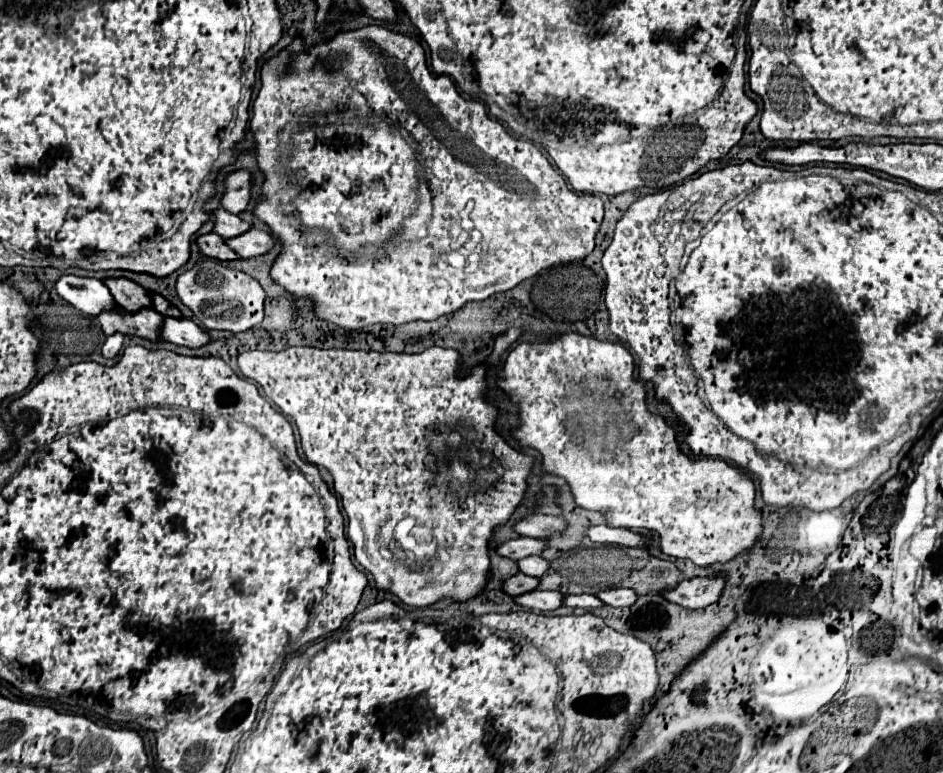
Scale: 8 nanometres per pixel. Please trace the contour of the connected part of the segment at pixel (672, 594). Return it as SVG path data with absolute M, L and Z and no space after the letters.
M691 578L679 582L671 590L663 590L661 596L683 608L705 608L711 602L719 600L719 594L725 586L725 578Z

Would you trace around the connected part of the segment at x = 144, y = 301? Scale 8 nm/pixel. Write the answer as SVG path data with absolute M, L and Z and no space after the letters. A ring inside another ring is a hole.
M109 278L105 280L105 286L111 290L115 302L119 302L119 306L131 314L143 308L151 308L153 304L149 292L127 278Z

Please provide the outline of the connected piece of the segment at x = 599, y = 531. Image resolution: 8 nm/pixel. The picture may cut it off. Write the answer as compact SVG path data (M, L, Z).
M605 524L589 526L585 536L597 544L621 544L621 546L639 546L639 548L643 548L643 544L645 544L643 536L623 530L623 528L609 528Z

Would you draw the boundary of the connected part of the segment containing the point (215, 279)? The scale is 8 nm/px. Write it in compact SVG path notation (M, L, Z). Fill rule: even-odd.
M203 260L191 270L183 272L177 278L177 296L185 306L193 310L193 314L203 322L207 330L215 328L237 334L255 328L263 320L265 292L261 284L249 274L227 268L217 260Z

